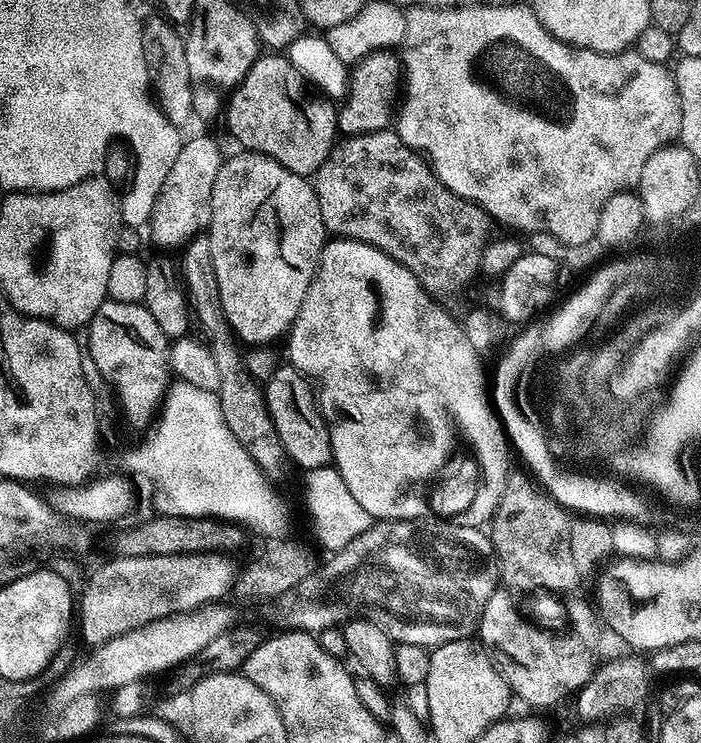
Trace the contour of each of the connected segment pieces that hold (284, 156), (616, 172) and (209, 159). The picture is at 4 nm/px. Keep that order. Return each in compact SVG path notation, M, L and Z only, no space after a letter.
M261 54L232 89L226 108L228 104L228 128L241 149L269 156L286 170L312 178L337 143L338 112L327 99L307 100L304 88L304 77L287 55Z
M478 2L473 8L422 8L413 6L406 12L406 34L404 35L404 43L402 45L402 103L398 108L398 115L394 120L394 131L402 138L402 142L407 148L412 148L415 152L419 152L428 162L432 173L440 179L454 194L458 194L462 198L466 198L470 202L474 202L488 213L493 221L496 220L500 224L505 224L505 229L515 230L520 234L529 234L536 231L546 231L560 239L564 244L578 244L586 242L588 238L596 234L598 230L598 214L602 210L602 206L606 203L615 192L623 192L632 190L640 183L640 175L642 174L642 166L646 166L646 158L650 158L650 154L654 154L659 148L666 144L671 144L679 137L680 127L682 126L682 114L680 113L679 92L676 89L676 83L673 80L673 73L667 67L652 62L646 62L646 58L642 58L642 54L638 54L634 50L625 50L622 52L595 52L594 50L586 50L585 48L575 48L573 44L562 42L558 38L554 38L546 30L546 26L542 26L542 22L532 13L531 7L520 4L484 4Z
M192 136L189 140L187 137L181 143L180 153L178 158L174 158L174 166L170 166L170 174L166 174L166 182L150 221L152 240L160 247L157 249L179 249L193 236L207 229L212 213L214 178L218 178L221 163L220 148L210 137Z

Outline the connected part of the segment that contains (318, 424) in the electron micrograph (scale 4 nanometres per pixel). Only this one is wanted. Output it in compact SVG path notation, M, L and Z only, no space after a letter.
M291 366L277 367L266 381L263 394L270 418L278 430L278 438L282 438L285 457L303 470L329 467L333 459L328 424L320 413L317 393L306 377Z

